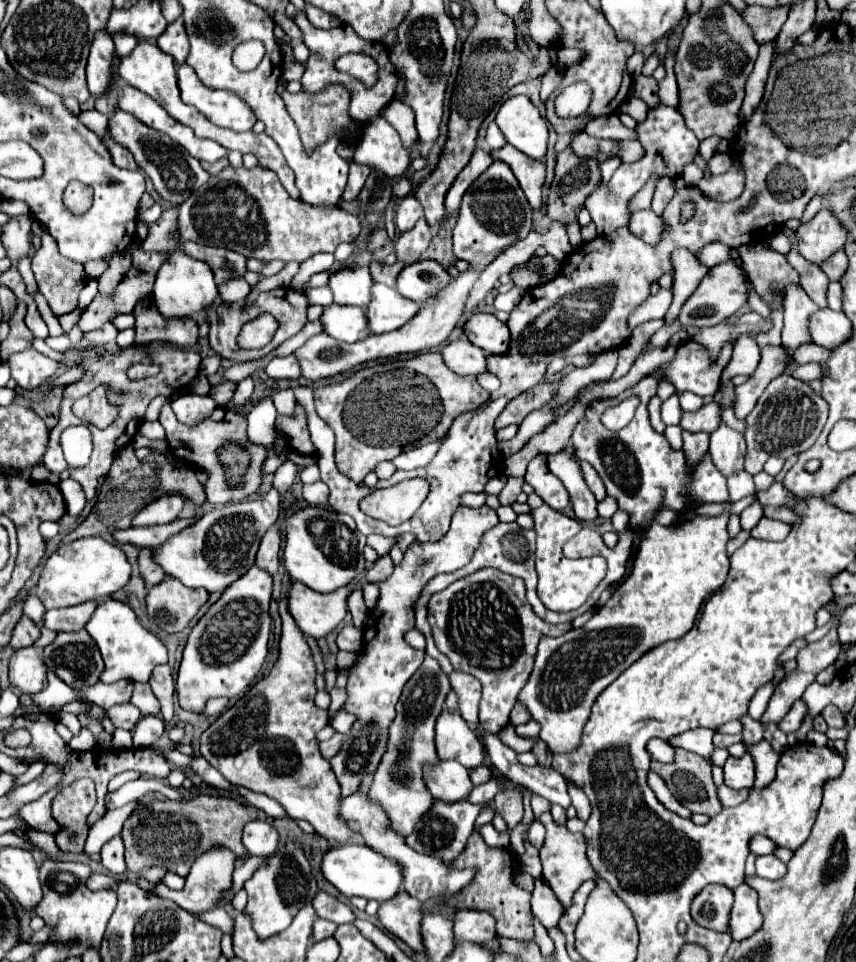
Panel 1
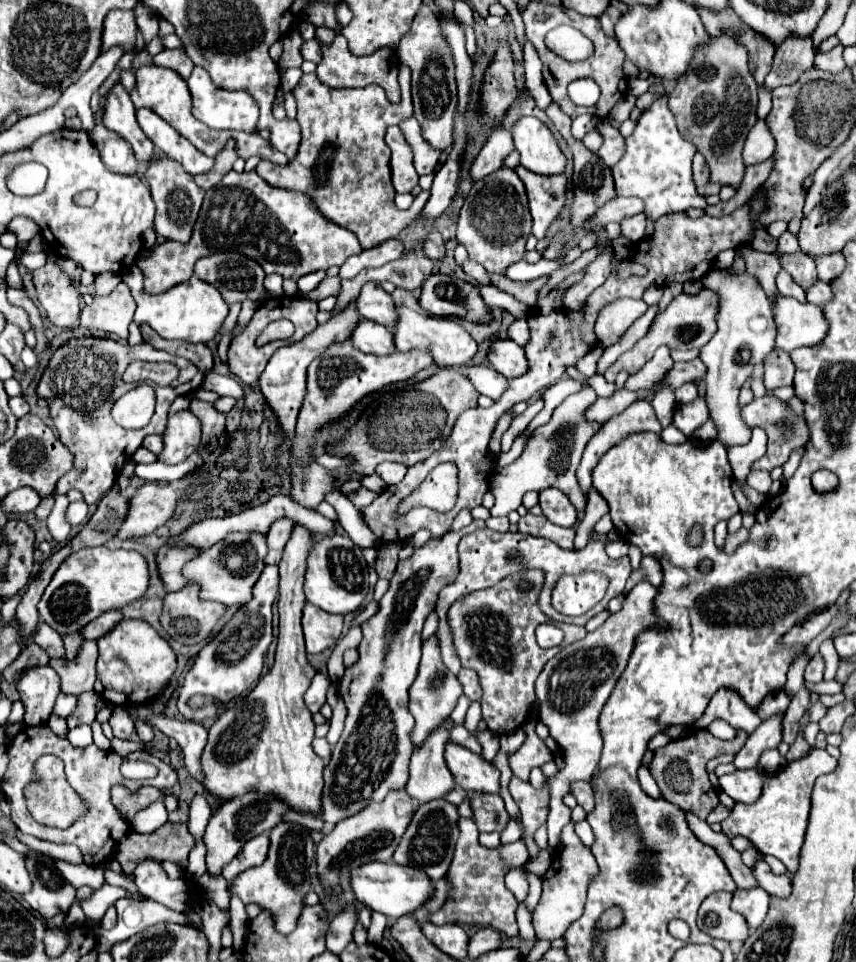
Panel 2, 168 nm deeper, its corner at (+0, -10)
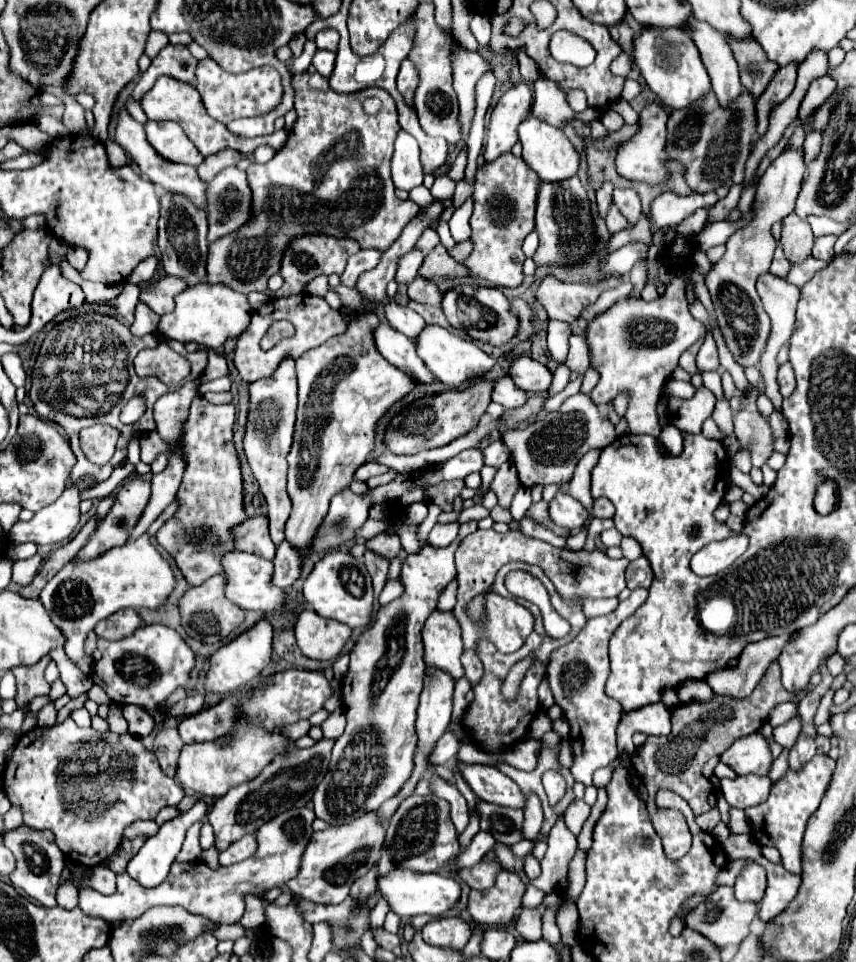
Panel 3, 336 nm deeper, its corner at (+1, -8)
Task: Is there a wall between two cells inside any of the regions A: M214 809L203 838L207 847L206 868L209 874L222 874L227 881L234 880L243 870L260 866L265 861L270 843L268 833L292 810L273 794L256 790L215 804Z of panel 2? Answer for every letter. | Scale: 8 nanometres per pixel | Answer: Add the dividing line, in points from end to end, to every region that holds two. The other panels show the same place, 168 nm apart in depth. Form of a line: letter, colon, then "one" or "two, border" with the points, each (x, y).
A: two, border (267, 833), (259, 833), (251, 837), (221, 869), (222, 873)

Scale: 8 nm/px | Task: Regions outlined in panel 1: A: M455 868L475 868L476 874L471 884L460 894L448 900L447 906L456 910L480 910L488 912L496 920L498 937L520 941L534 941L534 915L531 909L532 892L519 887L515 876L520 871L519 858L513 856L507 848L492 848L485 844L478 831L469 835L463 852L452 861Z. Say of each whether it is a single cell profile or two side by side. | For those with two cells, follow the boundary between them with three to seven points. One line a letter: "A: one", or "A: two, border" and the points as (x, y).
A: one

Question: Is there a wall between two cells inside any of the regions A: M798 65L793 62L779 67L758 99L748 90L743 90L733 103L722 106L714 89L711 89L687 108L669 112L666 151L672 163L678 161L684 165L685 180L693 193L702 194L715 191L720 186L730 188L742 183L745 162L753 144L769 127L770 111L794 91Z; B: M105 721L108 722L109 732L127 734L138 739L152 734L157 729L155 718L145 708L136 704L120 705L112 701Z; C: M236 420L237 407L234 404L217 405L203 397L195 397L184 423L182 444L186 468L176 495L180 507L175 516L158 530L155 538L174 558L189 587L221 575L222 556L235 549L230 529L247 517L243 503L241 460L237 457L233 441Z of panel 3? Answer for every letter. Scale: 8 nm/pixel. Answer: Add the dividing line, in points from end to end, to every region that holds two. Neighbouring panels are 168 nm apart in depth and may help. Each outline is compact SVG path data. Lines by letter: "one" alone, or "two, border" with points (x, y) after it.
A: two, border (755, 99), (754, 107), (758, 135)
B: two, border (122, 705), (122, 715), (127, 722), (128, 732)
C: one

